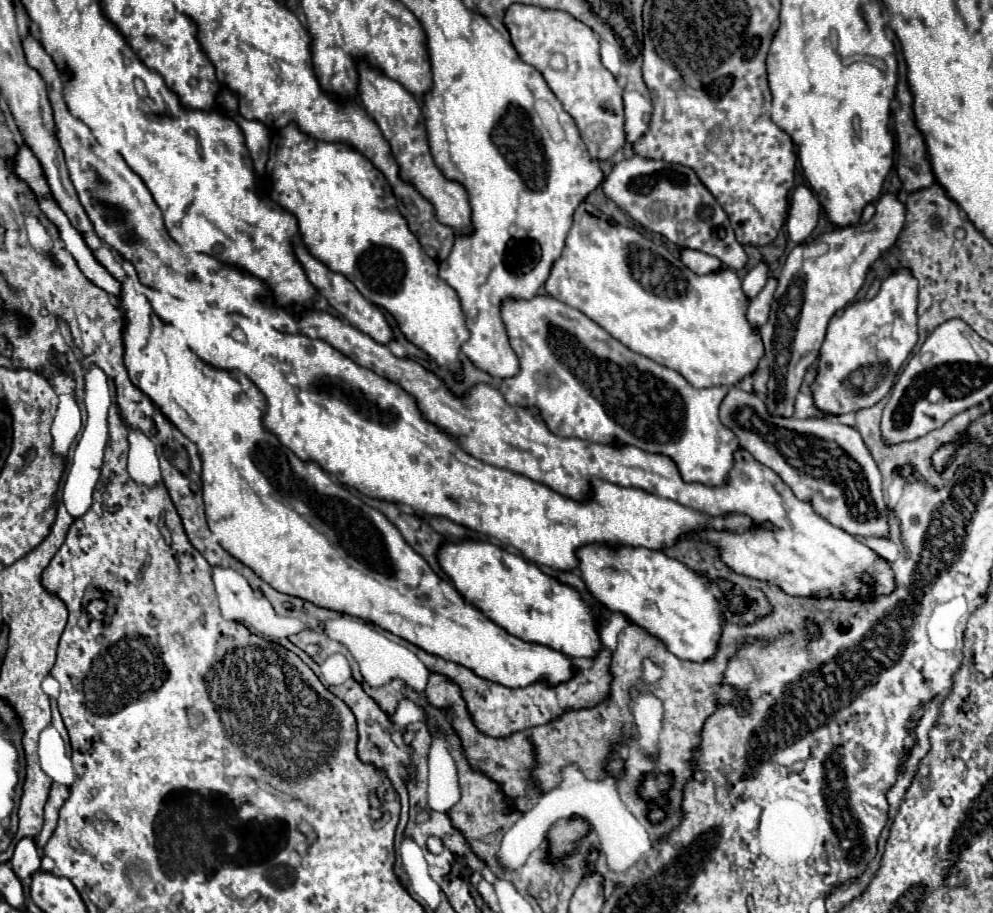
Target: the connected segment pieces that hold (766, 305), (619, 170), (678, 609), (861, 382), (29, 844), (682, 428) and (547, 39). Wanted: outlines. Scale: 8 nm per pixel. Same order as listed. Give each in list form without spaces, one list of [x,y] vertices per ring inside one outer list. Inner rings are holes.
[[[769,278],[765,288],[755,298],[751,298],[751,304],[749,304],[749,310],[747,310],[747,318],[751,320],[751,324],[763,326],[767,322],[767,316],[769,316],[771,304],[773,304],[775,288],[777,288],[777,280]]]
[[[635,154],[629,160],[613,164],[613,170],[605,176],[601,188],[609,200],[643,228],[663,234],[669,242],[711,254],[731,270],[741,270],[747,264],[747,254],[735,240],[727,214],[691,168],[659,160],[643,160]]]
[[[589,544],[577,550],[577,556],[581,560],[581,576],[589,592],[599,604],[605,604],[611,612],[621,612],[627,620],[633,624],[645,628],[645,632],[653,632],[667,648],[681,660],[691,660],[691,662],[701,662],[709,660],[713,652],[719,650],[719,640],[721,640],[721,630],[725,622],[725,612],[731,614],[743,614],[749,610],[751,602],[745,600],[743,596],[733,594],[733,584],[727,580],[711,580],[703,572],[691,570],[687,564],[669,558],[663,552],[649,550],[649,548],[617,548],[611,550],[603,544]]]
[[[907,268],[893,270],[883,282],[881,290],[871,300],[859,300],[837,312],[827,326],[827,336],[819,354],[817,378],[811,384],[813,402],[827,414],[849,414],[861,408],[869,408],[885,398],[895,384],[895,378],[917,344],[917,280]]]
[[[23,838],[17,846],[15,846],[15,854],[11,860],[11,868],[17,874],[19,880],[25,880],[29,876],[33,876],[35,872],[39,872],[41,866],[41,852],[35,844],[33,838]]]
[[[537,294],[531,300],[503,300],[501,318],[511,348],[521,362],[521,372],[499,384],[499,392],[509,404],[537,408],[541,420],[557,436],[575,436],[597,444],[633,444],[645,452],[661,452],[663,456],[669,456],[677,464],[685,482],[699,482],[705,486],[727,484],[739,440],[729,428],[717,422],[717,410],[727,392],[725,386],[693,388],[675,370],[629,350],[583,312],[561,304],[547,294]]]
[[[511,4],[505,10],[505,28],[509,30],[511,44],[519,58],[535,66],[547,80],[553,94],[561,100],[563,108],[575,118],[581,138],[587,144],[593,160],[609,160],[625,146],[625,112],[623,112],[623,90],[617,78],[601,64],[599,38],[593,30],[573,18],[567,12],[533,8],[525,4]],[[555,56],[563,56],[563,66],[551,66]]]

